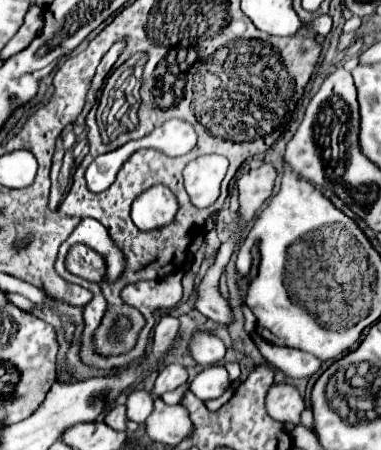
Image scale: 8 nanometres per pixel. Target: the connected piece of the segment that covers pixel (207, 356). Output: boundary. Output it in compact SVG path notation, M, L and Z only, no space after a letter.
M195 331L189 341L189 351L191 351L191 357L195 359L195 363L203 365L203 367L215 365L215 363L223 361L223 357L225 357L223 341L209 331Z

